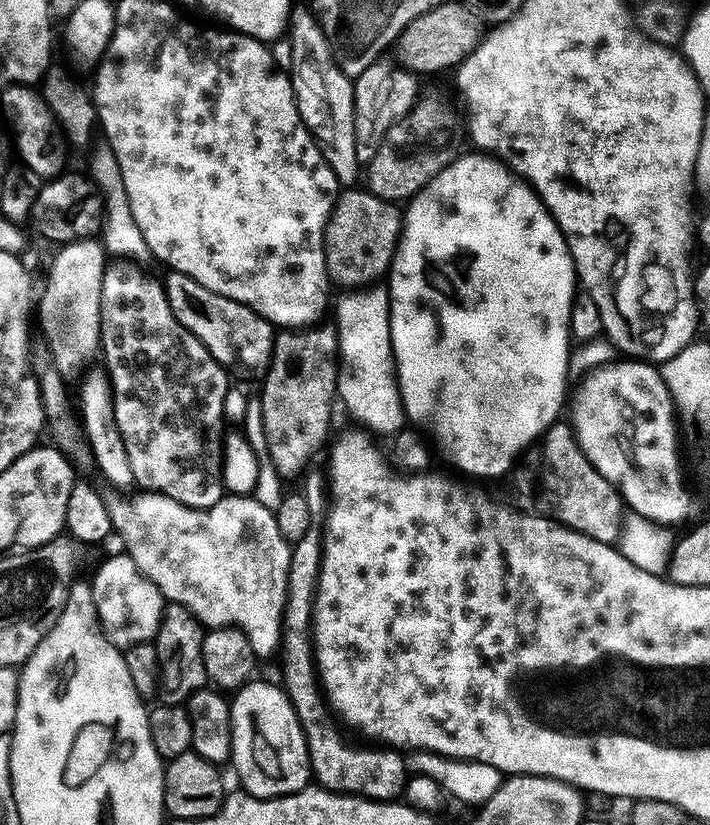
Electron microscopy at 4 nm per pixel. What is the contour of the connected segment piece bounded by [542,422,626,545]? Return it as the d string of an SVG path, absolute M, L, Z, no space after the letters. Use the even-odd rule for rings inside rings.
M568 422L551 424L542 437L542 460L552 467L560 479L560 501L556 504L555 519L565 528L586 534L603 544L615 545L621 538L621 528L626 519L626 505L615 484L611 484L588 461L580 443L576 441L576 429Z

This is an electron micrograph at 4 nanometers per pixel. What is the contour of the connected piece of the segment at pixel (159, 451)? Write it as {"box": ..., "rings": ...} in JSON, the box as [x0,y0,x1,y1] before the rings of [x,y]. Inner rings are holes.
{"box":[112,330,230,508],"rings":[[[136,330],[132,332],[132,346],[124,348],[124,334],[122,334],[122,372],[124,376],[118,382],[132,380],[132,384],[138,386],[112,386],[112,410],[116,419],[116,428],[122,434],[122,442],[126,446],[126,454],[130,458],[130,470],[137,489],[169,496],[188,508],[209,508],[214,506],[226,495],[226,489],[222,483],[222,428],[216,424],[208,424],[208,410],[200,396],[200,386],[192,386],[192,374],[204,374],[204,372],[192,372],[192,364],[186,362],[186,358],[194,360],[194,366],[210,368],[210,382],[212,386],[230,386],[230,376],[223,366],[202,346],[202,342],[196,344],[196,352],[190,350],[190,356],[180,348],[176,350],[176,338],[192,344],[194,334],[190,330],[172,332],[164,330]]]}

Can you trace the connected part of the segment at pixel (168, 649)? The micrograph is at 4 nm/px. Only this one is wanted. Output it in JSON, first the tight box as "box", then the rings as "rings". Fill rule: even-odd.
{"box":[154,602,208,705],"rings":[[[171,602],[165,603],[160,629],[154,637],[156,657],[160,663],[158,696],[163,703],[183,705],[188,697],[193,696],[199,688],[205,687],[208,675],[200,657],[204,634],[205,629],[189,608]]]}

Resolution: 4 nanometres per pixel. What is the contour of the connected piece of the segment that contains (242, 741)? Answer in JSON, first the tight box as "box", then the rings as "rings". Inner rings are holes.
{"box":[230,679,310,799],"rings":[[[253,679],[251,682],[244,685],[231,697],[230,703],[232,705],[232,759],[230,761],[231,767],[236,767],[236,772],[240,775],[243,791],[250,796],[256,796],[259,799],[270,799],[272,797],[280,797],[290,795],[295,792],[300,792],[303,788],[307,788],[310,784],[310,765],[309,765],[309,749],[308,740],[304,734],[303,726],[300,724],[299,718],[296,716],[294,706],[288,701],[288,693],[284,691],[279,683],[267,684],[264,680]]]}

